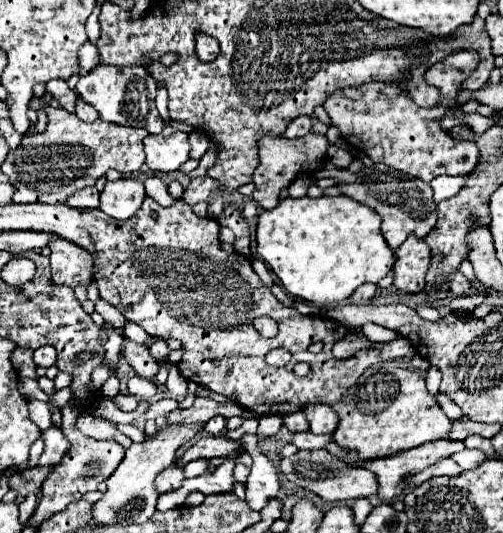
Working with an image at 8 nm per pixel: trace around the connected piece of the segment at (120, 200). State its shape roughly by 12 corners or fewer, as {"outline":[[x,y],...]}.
{"outline":[[141,180],[105,184],[99,208],[115,220],[137,212]]}

